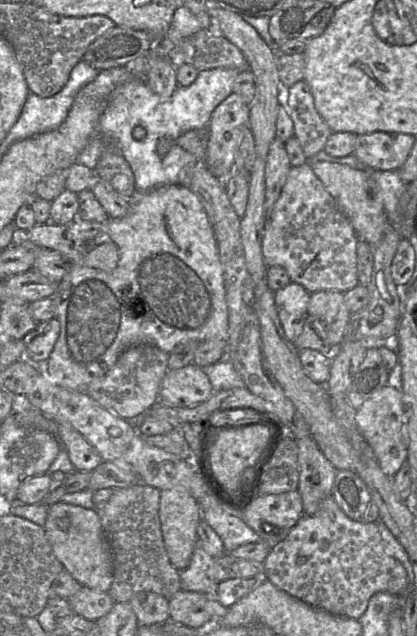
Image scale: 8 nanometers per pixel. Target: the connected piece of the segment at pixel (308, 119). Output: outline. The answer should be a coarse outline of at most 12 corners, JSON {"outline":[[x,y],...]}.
{"outline":[[300,80],[283,100],[307,160],[324,149],[332,130]]}

